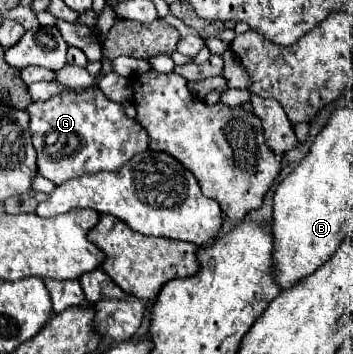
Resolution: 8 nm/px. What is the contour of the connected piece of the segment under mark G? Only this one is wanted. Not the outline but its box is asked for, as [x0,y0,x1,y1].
[26,87,148,185]

